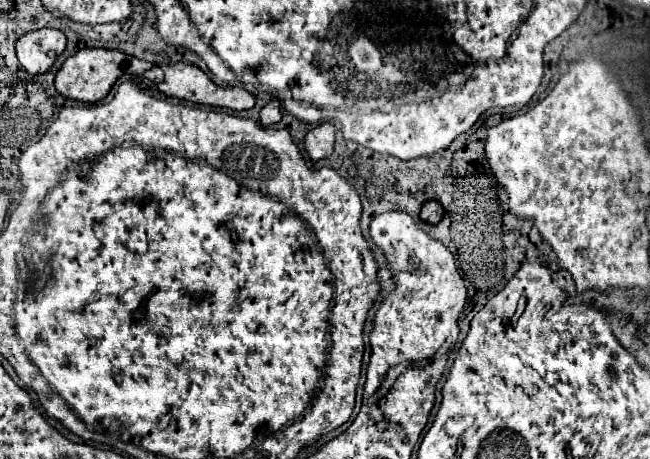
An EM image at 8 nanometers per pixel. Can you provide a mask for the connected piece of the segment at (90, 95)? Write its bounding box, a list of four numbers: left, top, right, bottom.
[54,49,152,103]

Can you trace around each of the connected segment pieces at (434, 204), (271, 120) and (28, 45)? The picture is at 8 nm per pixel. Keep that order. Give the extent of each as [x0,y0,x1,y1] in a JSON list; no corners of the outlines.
[[421,200,444,224],[260,99,280,127],[16,29,66,75]]

